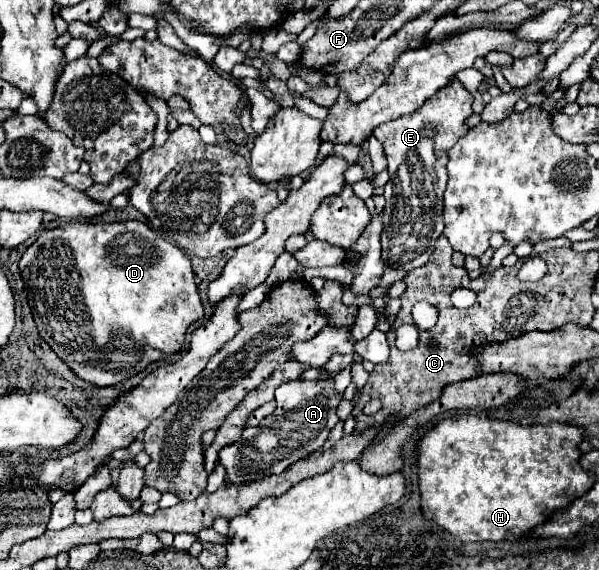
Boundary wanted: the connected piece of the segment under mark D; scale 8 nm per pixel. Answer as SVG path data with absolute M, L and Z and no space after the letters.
M77 221L43 231L23 253L19 271L39 335L79 379L95 387L117 387L147 365L181 351L189 325L203 317L189 255L141 221L111 225Z

